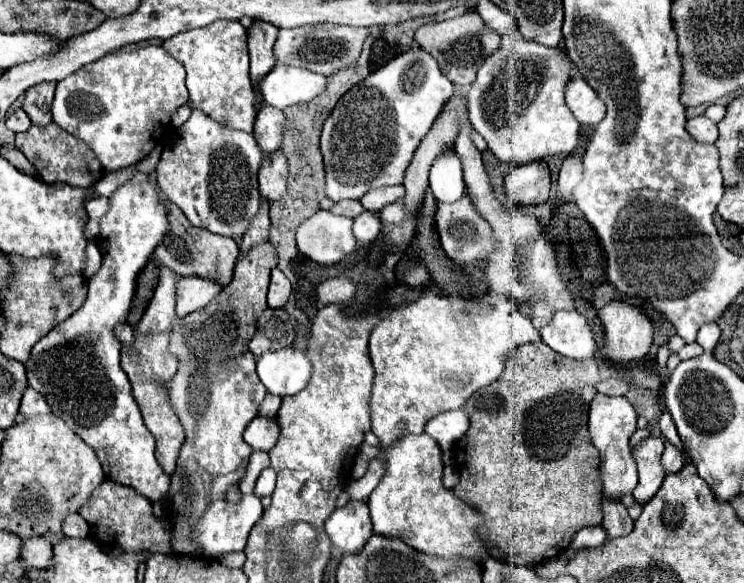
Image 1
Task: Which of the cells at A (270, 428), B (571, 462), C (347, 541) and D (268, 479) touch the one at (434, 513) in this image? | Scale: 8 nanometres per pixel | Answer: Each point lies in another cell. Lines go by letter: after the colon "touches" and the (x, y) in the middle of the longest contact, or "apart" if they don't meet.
A: apart
B: touches (478, 525)
C: touches (370, 517)
D: apart

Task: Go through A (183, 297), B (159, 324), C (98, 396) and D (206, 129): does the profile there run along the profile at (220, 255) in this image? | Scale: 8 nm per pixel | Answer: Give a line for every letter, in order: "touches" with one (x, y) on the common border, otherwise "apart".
A: touches (202, 278)
B: touches (166, 266)
C: touches (167, 232)
D: touches (197, 226)

